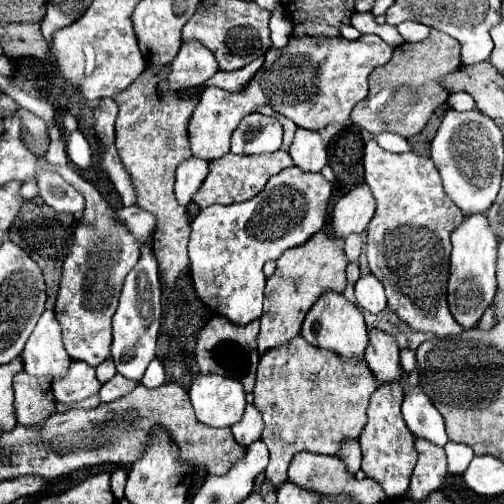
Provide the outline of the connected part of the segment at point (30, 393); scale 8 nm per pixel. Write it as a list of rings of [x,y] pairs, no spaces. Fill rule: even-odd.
[[[20,372],[14,378],[14,392],[16,392],[14,406],[18,414],[18,424],[34,426],[46,420],[54,412],[56,402],[48,380]]]

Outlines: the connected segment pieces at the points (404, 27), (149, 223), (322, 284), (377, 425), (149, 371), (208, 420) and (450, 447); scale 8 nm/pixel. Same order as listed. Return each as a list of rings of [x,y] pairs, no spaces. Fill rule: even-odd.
[[[402,22],[402,24],[398,24],[398,32],[402,34],[402,38],[406,42],[422,42],[428,38],[430,28],[420,22]]]
[[[136,204],[130,206],[130,208],[120,208],[114,216],[116,216],[118,222],[124,222],[124,224],[126,224],[126,228],[134,234],[136,240],[150,236],[150,232],[154,230],[154,224],[156,224],[154,214],[144,212],[144,210],[142,210],[140,206],[136,206]]]
[[[326,230],[314,234],[306,244],[298,248],[288,248],[276,260],[276,272],[266,280],[264,290],[264,312],[260,316],[260,334],[258,334],[258,352],[260,356],[272,348],[290,344],[292,338],[300,334],[304,316],[312,308],[312,304],[324,292],[342,294],[346,288],[346,254],[344,240],[330,236]]]
[[[396,382],[380,386],[368,406],[368,424],[360,436],[360,446],[362,446],[362,470],[378,480],[386,496],[404,496],[408,486],[410,486],[410,476],[414,470],[414,464],[418,462],[418,452],[414,448],[414,436],[406,428],[402,420],[402,398],[404,398],[404,388]]]
[[[152,360],[150,366],[146,368],[146,374],[142,378],[142,384],[148,386],[148,388],[158,388],[158,386],[164,384],[164,380],[166,380],[166,376],[164,376],[162,364],[158,360]]]
[[[200,374],[190,388],[190,402],[196,418],[214,428],[230,428],[242,420],[246,408],[244,396],[238,380],[218,374]]]
[[[448,442],[444,446],[446,450],[446,456],[448,456],[448,472],[450,474],[462,474],[470,460],[474,458],[474,452],[470,446],[464,446],[464,444],[456,444],[456,442]]]

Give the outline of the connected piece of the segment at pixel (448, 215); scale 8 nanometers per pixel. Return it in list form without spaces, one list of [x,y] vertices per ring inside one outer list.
[[[372,138],[368,144],[366,144],[366,150],[364,150],[364,180],[366,184],[370,186],[372,194],[374,194],[374,200],[376,200],[376,214],[374,218],[370,220],[368,224],[368,230],[366,230],[366,258],[368,258],[368,268],[370,272],[384,284],[386,288],[386,296],[388,296],[388,308],[390,312],[394,312],[404,324],[408,324],[410,330],[414,332],[432,332],[434,336],[438,338],[446,338],[446,336],[454,336],[454,334],[462,334],[464,328],[452,318],[450,310],[448,310],[448,304],[446,304],[446,280],[448,280],[448,266],[450,266],[450,234],[454,232],[454,228],[464,220],[464,214],[462,210],[446,196],[444,188],[442,188],[442,182],[440,182],[440,174],[434,166],[434,162],[428,158],[428,156],[420,156],[420,154],[414,154],[414,152],[406,152],[406,154],[394,154],[394,152],[388,152],[384,148],[378,146],[378,142]]]

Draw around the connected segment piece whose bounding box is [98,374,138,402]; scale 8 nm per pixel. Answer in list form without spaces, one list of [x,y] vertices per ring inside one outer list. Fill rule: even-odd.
[[[116,374],[116,376],[114,376],[114,380],[108,380],[108,382],[100,388],[98,396],[100,396],[100,400],[102,400],[102,402],[114,402],[114,400],[118,400],[118,398],[126,396],[128,392],[132,392],[136,386],[138,386],[136,382],[126,380],[124,376]]]

